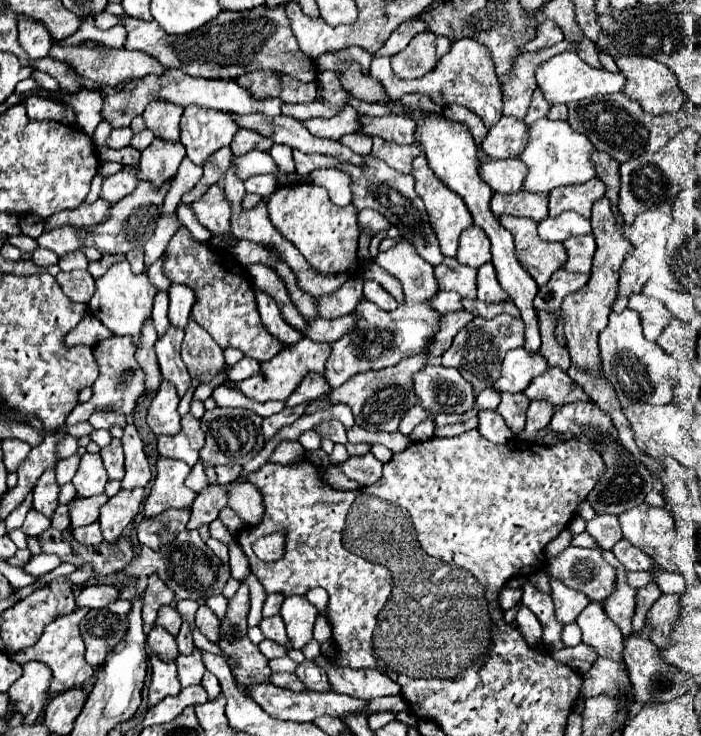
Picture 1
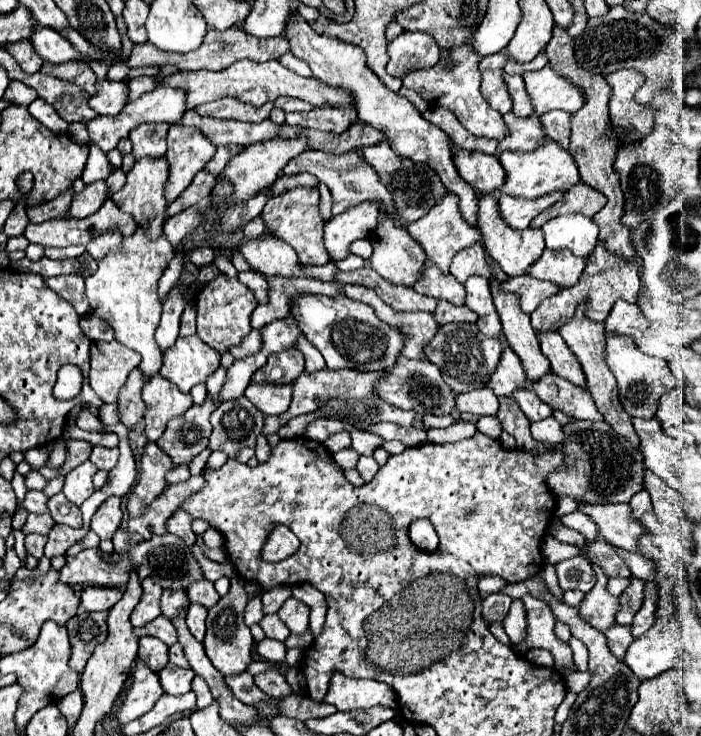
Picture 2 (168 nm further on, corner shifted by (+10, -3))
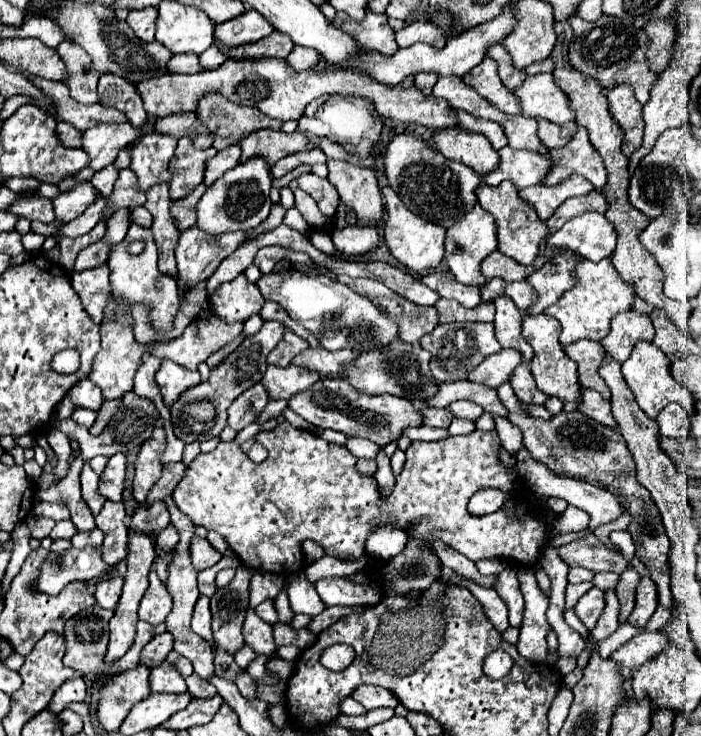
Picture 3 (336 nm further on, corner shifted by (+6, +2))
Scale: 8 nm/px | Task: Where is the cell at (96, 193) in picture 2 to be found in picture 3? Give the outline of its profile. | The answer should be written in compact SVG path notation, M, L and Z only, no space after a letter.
M80 181L74 189L62 193L58 199L54 199L54 213L60 221L68 223L76 217L80 217L90 203L96 199L96 189L90 181Z

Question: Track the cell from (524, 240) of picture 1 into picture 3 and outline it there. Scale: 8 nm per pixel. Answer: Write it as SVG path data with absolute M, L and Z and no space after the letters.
M480 183L480 187L476 189L476 197L482 209L486 209L494 219L496 219L496 235L498 235L498 251L508 255L510 259L522 263L522 265L530 265L538 251L540 251L540 243L546 239L548 235L548 227L546 223L542 223L534 209L530 209L520 197L518 197L518 189L514 189L512 183L502 183L496 187L486 187L484 183Z

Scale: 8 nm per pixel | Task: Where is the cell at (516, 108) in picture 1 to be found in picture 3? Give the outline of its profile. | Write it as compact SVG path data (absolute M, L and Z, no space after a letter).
M486 57L480 65L476 65L466 77L462 77L468 85L472 85L482 97L494 103L502 113L518 115L518 101L514 101L514 93L502 85L498 77L498 67L490 57Z

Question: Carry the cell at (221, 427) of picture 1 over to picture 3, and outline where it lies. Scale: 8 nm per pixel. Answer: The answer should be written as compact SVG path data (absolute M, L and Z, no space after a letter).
M260 383L252 385L242 395L238 395L238 399L234 399L232 405L228 407L228 427L232 427L236 433L240 433L246 425L250 425L258 419L258 415L266 407L266 403L268 403L268 395L266 395L264 387Z

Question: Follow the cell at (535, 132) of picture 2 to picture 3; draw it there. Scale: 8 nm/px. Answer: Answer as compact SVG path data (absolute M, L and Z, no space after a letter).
M536 117L536 121L538 121L538 137L540 137L542 145L548 145L548 149L558 149L558 147L566 145L574 133L574 123L554 125L552 121L542 121L538 117Z

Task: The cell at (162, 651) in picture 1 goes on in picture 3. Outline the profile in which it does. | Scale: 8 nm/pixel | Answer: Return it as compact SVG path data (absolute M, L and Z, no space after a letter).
M168 631L166 633L160 633L148 645L144 645L140 663L144 663L146 667L154 669L154 667L158 667L160 663L166 661L166 655L170 651L172 651L172 637L170 637L170 633Z

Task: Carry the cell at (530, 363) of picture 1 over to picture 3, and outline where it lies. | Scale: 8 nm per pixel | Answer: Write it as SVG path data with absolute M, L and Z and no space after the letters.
M502 349L500 353L486 357L486 361L482 361L476 369L472 369L468 379L496 389L498 385L510 381L510 373L514 373L514 369L520 363L522 363L522 355L518 351Z

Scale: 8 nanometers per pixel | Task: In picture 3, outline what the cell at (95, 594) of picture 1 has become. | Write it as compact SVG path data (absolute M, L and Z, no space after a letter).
M112 577L112 579L104 579L96 585L96 603L102 607L102 609L114 609L118 599L120 599L120 593L122 593L122 577Z

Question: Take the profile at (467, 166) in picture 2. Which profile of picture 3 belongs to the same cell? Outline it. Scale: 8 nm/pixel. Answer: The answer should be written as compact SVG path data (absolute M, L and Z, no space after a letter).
M444 129L434 133L436 149L454 161L460 161L474 169L478 175L486 175L494 169L498 169L498 153L490 145L490 141L484 135L478 133L466 133L462 129Z

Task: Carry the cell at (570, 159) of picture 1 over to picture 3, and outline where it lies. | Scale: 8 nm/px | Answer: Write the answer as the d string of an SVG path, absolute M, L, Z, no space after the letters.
M504 147L498 151L498 155L500 167L484 177L486 185L500 185L502 181L512 181L518 189L542 185L552 165L550 157L528 149Z

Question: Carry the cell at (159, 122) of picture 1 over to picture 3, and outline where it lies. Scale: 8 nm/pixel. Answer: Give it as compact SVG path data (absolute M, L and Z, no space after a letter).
M146 133L138 139L136 147L132 147L132 169L138 175L138 187L146 191L156 183L168 183L168 161L174 155L176 137L168 133Z

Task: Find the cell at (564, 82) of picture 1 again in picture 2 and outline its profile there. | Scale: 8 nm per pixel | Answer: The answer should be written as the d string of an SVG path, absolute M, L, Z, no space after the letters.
M550 64L538 72L526 72L524 82L536 116L542 116L550 110L574 114L584 106L582 92L574 88L572 82L562 80L562 76L558 76Z

